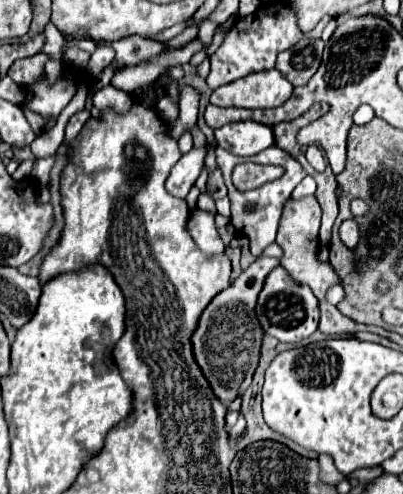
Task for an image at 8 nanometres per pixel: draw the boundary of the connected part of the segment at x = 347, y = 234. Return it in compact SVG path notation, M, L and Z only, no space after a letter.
M354 219L345 220L339 227L339 236L347 247L356 247L360 240L360 231Z

